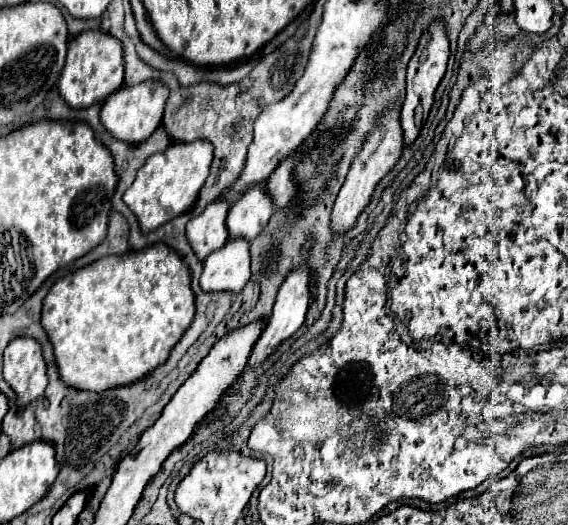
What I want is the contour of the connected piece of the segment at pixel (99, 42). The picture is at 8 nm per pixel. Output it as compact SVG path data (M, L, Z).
M101 30L81 32L69 42L67 62L59 78L59 94L71 108L89 108L103 102L123 86L123 46L111 34Z

